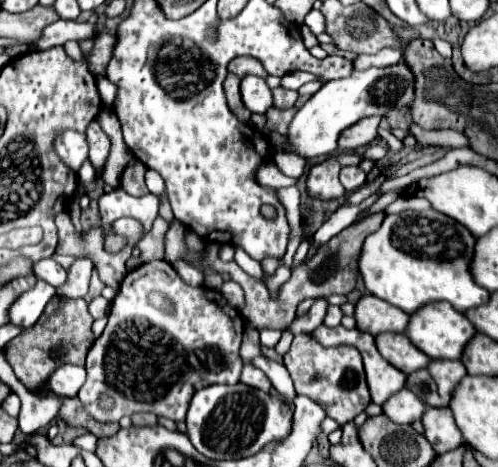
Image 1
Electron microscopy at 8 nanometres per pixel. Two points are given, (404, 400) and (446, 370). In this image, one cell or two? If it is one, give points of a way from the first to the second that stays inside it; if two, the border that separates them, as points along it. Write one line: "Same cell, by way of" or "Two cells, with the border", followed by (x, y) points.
Two cells, with the border (405, 388), (410, 389), (413, 393), (415, 393), (417, 397), (420, 397), (425, 403), (427, 403), (428, 407)

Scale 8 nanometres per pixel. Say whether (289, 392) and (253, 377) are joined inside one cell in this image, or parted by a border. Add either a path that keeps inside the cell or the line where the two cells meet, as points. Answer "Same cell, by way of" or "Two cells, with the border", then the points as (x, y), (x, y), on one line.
Two cells, with the border (252, 364), (261, 369), (269, 378), (273, 391)

